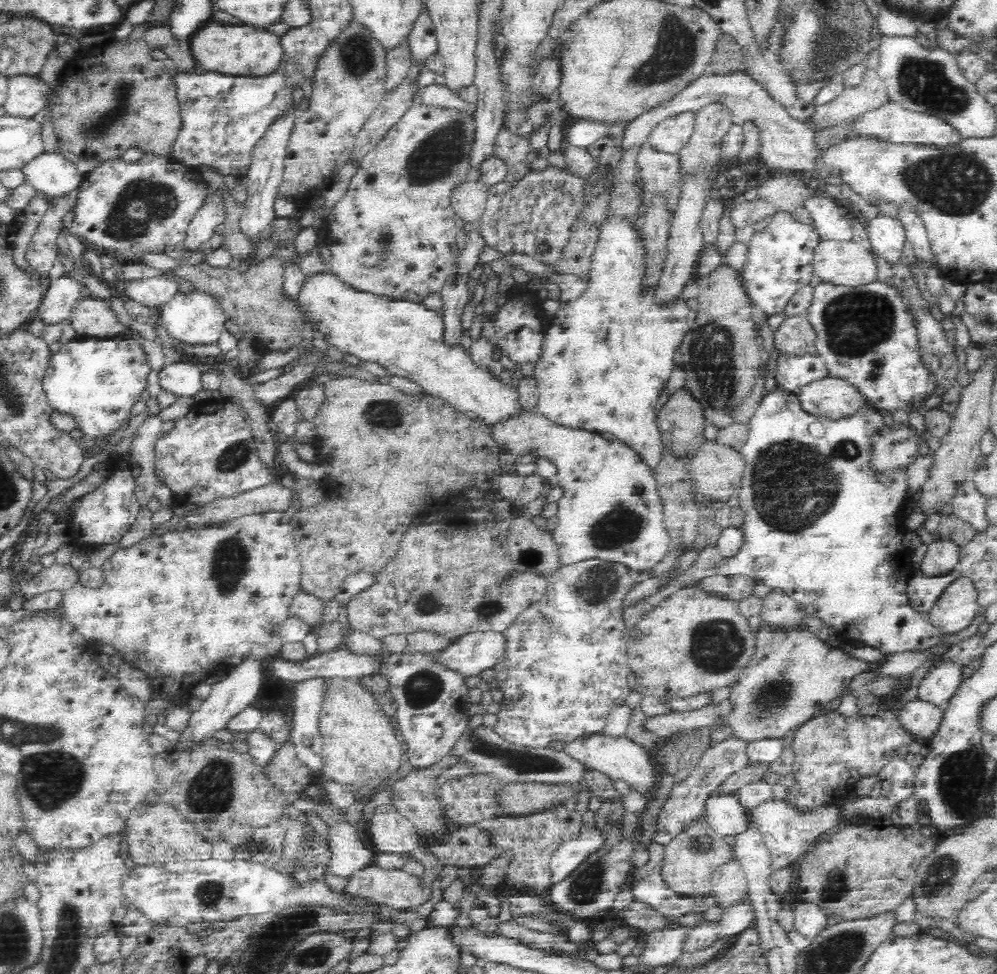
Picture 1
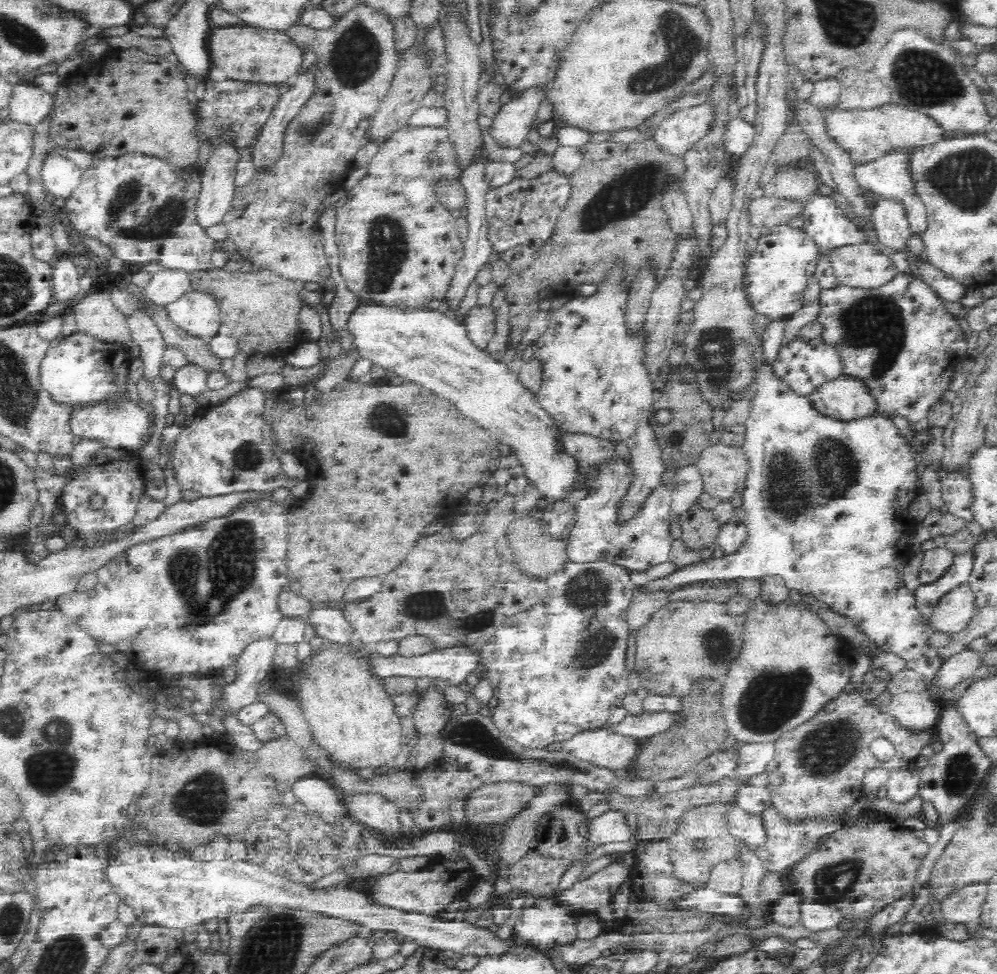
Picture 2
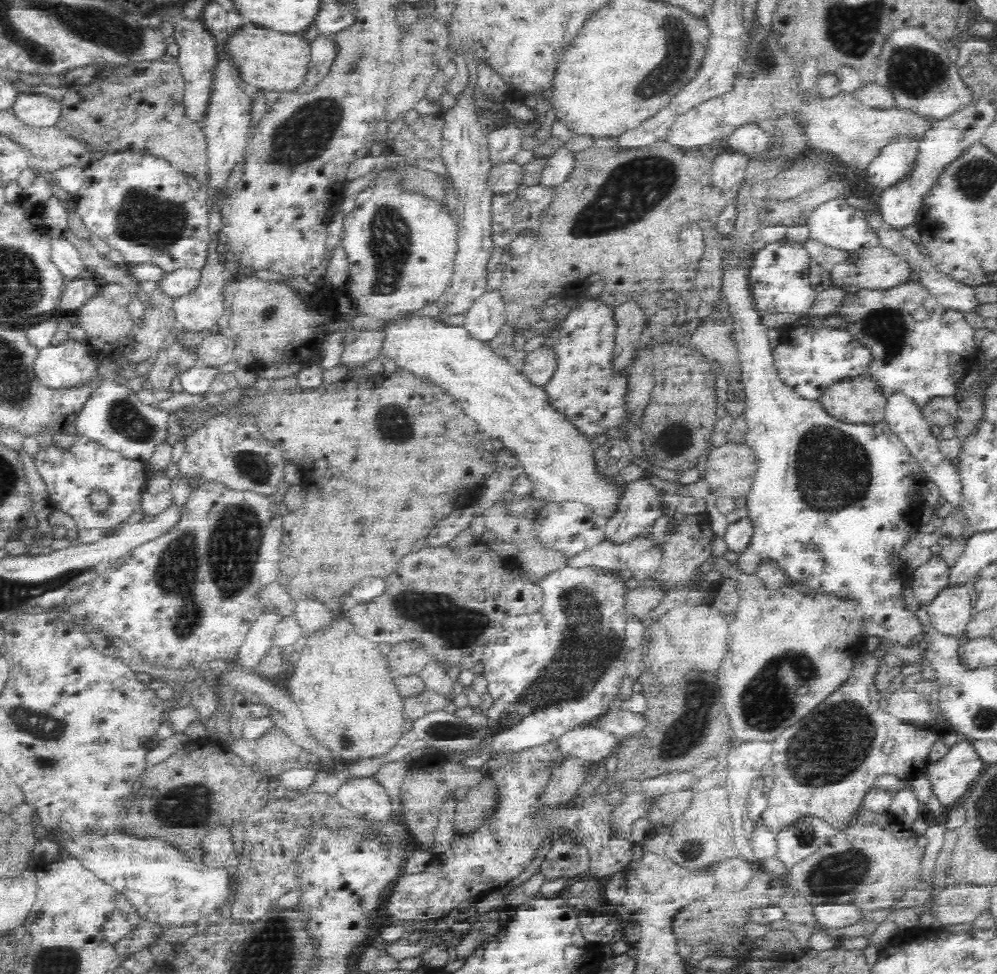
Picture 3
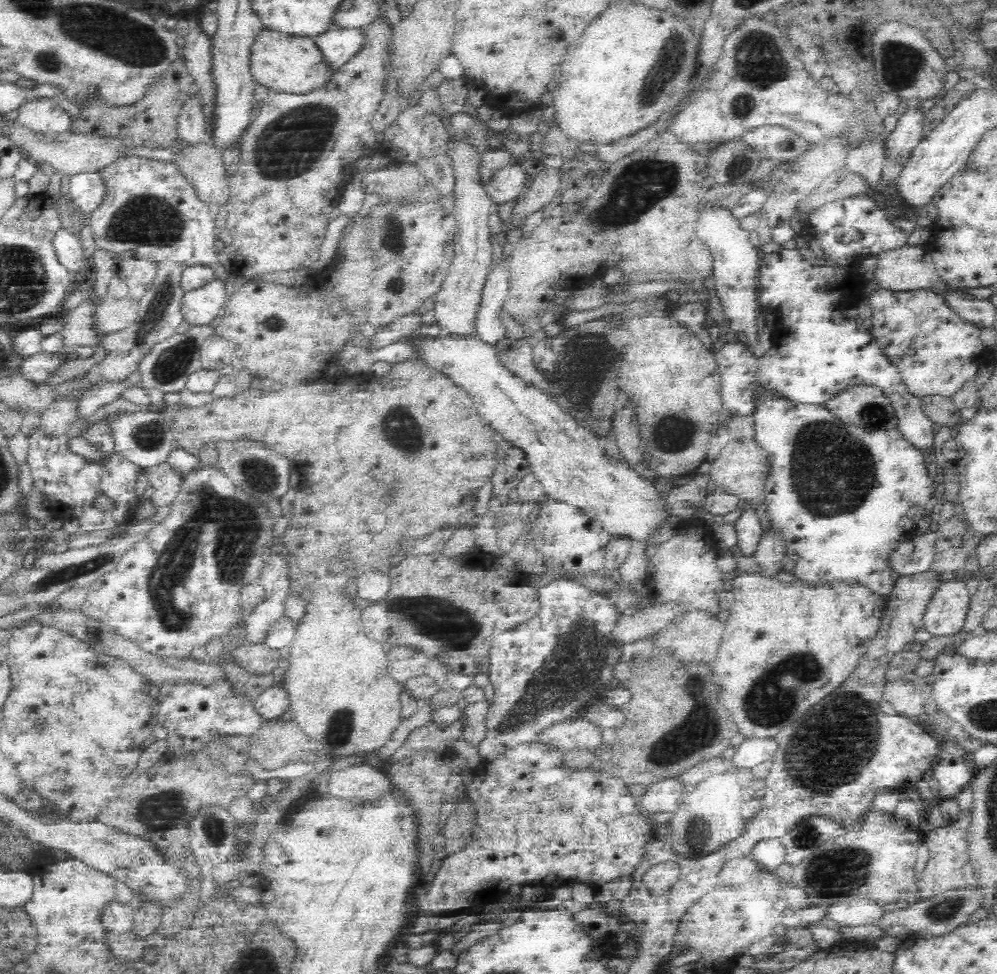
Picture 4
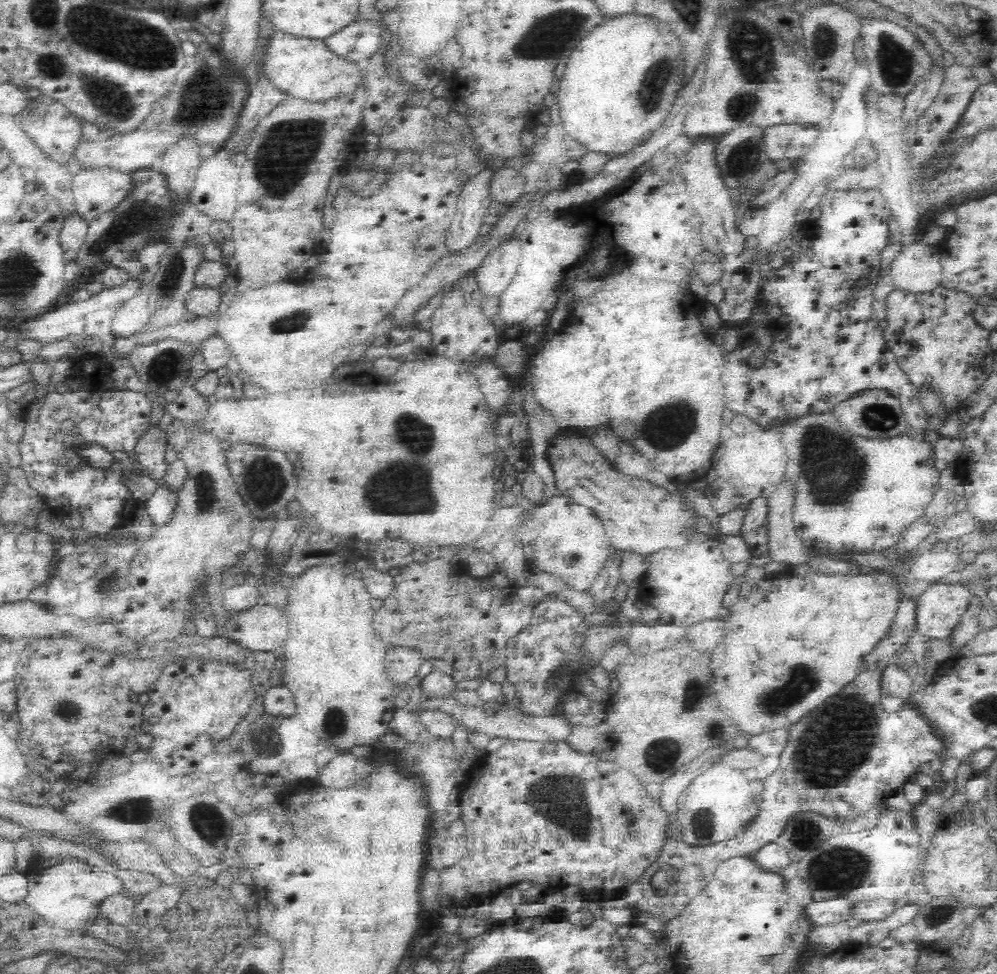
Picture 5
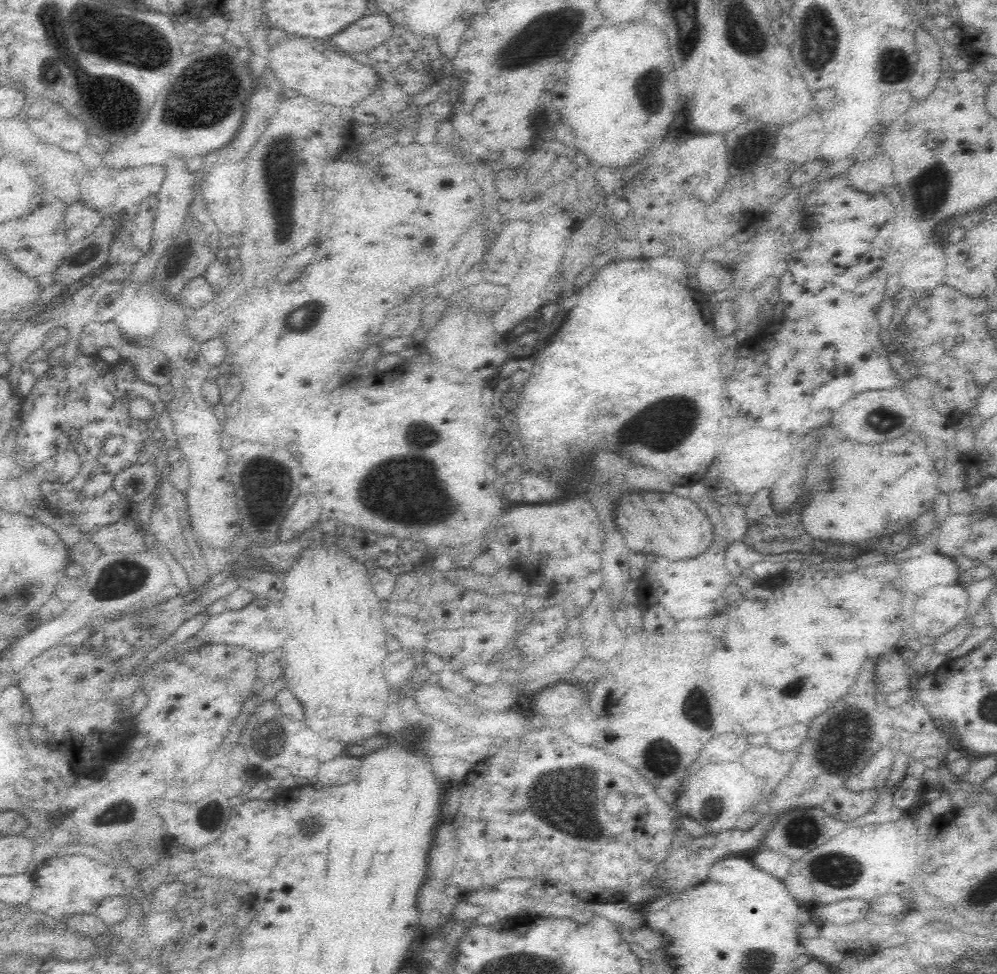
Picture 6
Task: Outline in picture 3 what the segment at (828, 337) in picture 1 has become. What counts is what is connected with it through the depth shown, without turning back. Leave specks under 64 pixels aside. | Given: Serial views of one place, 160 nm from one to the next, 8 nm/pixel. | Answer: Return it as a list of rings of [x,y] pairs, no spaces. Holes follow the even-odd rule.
[[[920,282],[907,284],[888,290],[860,289],[856,294],[848,294],[834,315],[846,316],[850,320],[849,332],[874,354],[874,370],[870,366],[867,374],[880,384],[889,398],[892,392],[900,392],[922,408],[932,398],[957,397],[960,380],[965,372],[979,367],[977,352],[979,345],[974,340],[975,329],[967,324],[962,313],[944,309],[934,296]]]

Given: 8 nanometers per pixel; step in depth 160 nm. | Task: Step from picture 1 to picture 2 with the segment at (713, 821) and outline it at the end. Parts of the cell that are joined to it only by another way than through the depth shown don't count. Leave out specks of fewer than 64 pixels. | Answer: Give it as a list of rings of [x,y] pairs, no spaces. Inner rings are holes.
[[[738,806],[730,807],[728,815],[728,829],[730,833],[754,848],[765,847],[766,827],[762,817],[758,815],[750,815],[742,811]]]

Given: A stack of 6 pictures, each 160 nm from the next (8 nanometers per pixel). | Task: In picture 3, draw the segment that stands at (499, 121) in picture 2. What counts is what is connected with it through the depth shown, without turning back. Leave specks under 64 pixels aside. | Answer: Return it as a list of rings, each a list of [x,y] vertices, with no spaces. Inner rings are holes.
[[[516,126],[496,128],[487,134],[487,149],[492,166],[512,162],[518,151],[522,149],[521,131]]]

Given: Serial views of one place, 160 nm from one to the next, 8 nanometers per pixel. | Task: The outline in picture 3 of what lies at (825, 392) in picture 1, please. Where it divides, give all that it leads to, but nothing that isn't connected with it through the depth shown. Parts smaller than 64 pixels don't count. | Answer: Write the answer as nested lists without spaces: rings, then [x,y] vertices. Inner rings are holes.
[[[870,374],[838,382],[818,402],[830,416],[848,424],[878,424],[888,418],[888,399]]]

